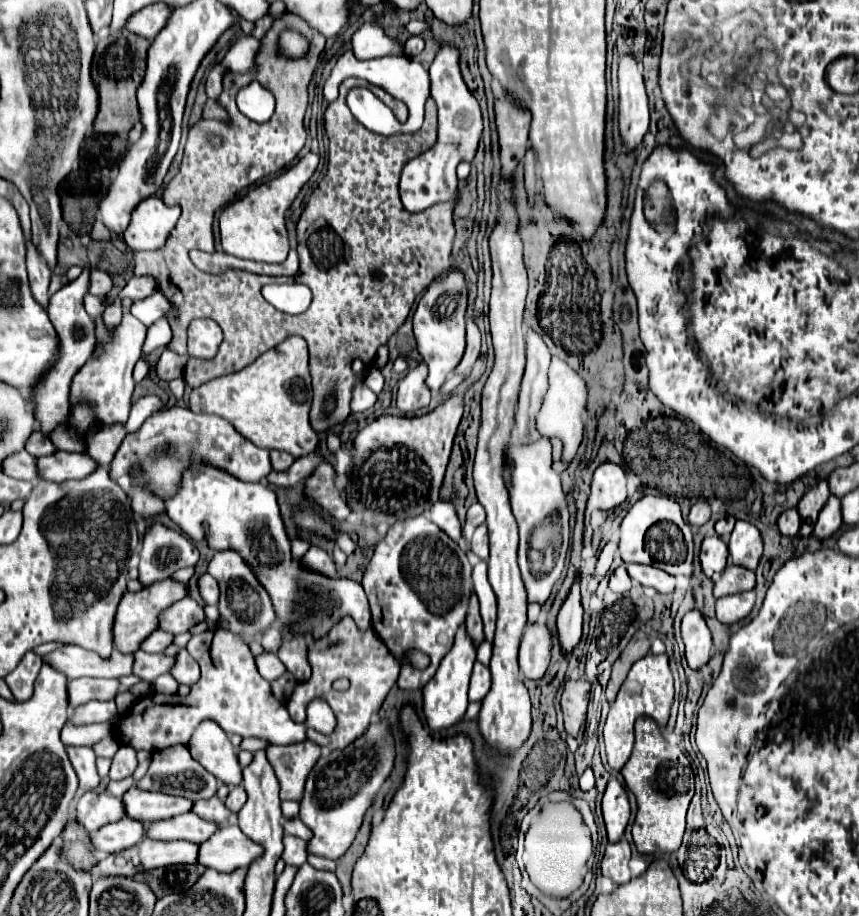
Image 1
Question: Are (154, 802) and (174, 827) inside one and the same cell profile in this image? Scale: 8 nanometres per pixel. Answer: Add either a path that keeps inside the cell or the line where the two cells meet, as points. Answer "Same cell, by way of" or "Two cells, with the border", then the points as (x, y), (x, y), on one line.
Two cells, with the border (146, 823), (156, 822), (159, 820), (169, 818), (175, 818), (175, 816), (180, 816), (181, 814), (186, 814), (187, 812), (193, 811)

